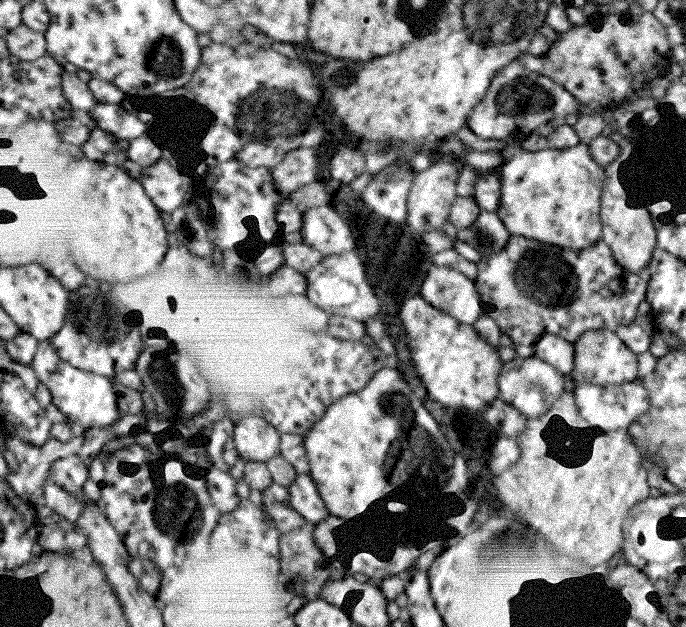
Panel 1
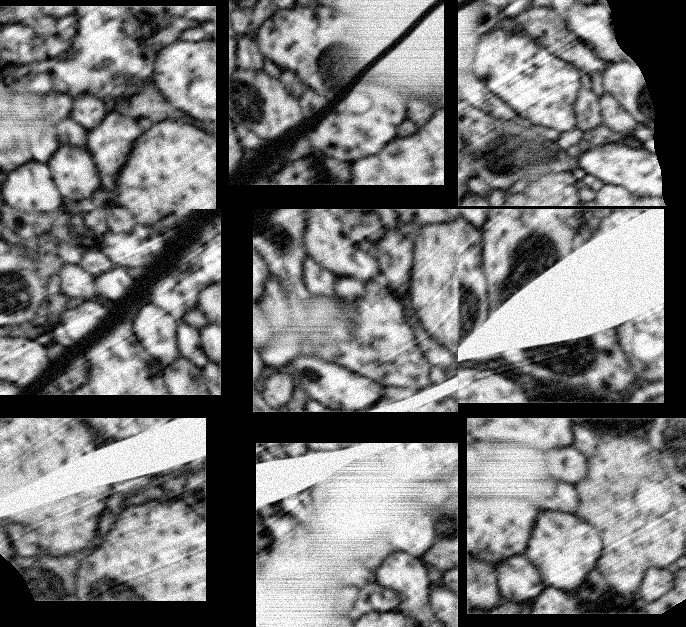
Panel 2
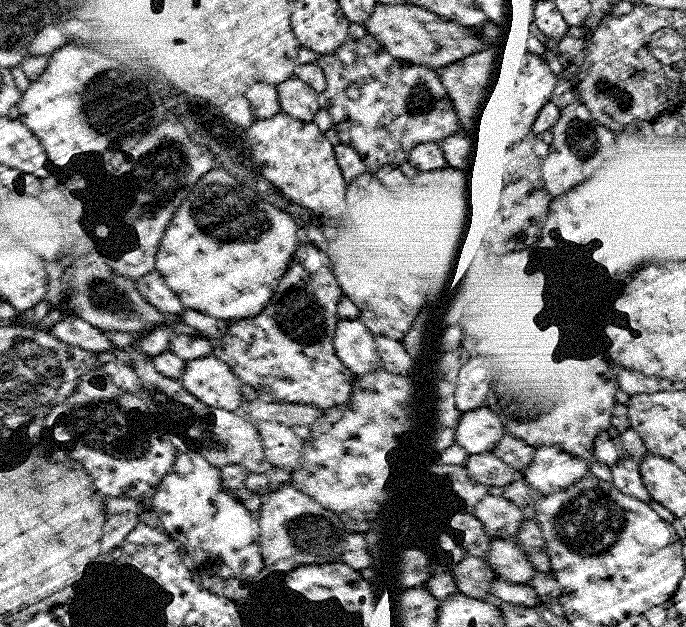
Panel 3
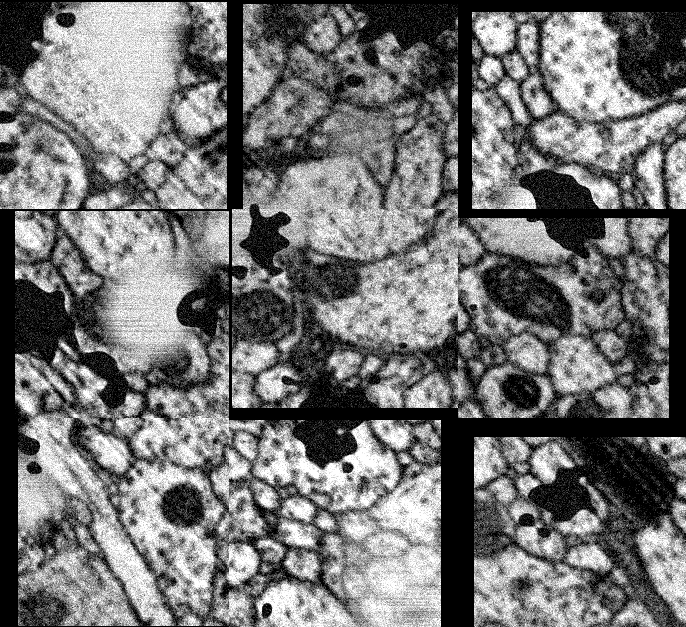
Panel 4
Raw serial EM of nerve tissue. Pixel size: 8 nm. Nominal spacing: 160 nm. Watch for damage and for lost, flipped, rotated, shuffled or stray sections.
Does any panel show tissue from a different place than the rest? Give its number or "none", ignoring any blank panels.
none

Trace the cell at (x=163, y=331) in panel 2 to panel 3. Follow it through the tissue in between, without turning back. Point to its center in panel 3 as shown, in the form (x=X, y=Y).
(x=473, y=381)

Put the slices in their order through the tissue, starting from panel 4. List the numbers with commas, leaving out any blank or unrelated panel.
4, 1, 3, 2

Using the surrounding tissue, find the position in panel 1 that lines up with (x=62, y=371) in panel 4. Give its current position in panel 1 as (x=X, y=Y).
(x=47, y=369)

